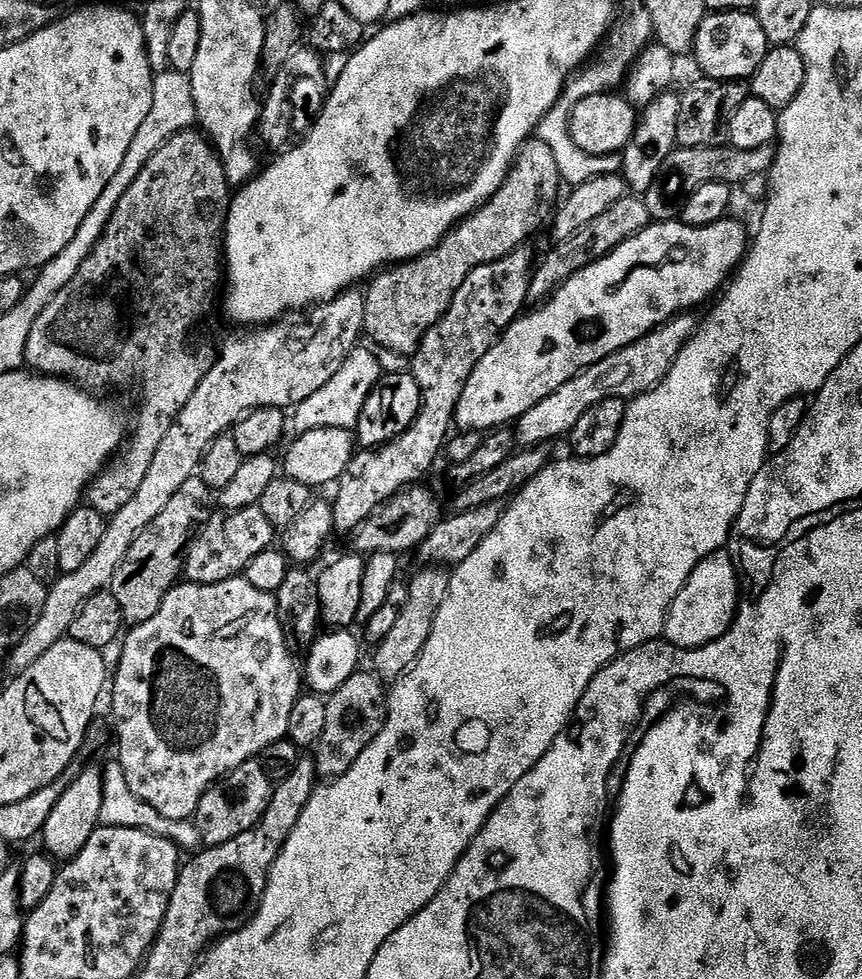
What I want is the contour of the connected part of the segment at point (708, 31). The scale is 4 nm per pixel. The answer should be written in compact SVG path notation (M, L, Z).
M751 11L712 12L704 17L702 26L698 26L694 57L703 75L710 80L751 81L752 75L762 66L770 45L762 22Z

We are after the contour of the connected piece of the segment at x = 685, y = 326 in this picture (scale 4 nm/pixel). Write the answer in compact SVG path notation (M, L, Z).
M681 314L673 316L666 324L660 325L652 332L647 332L638 342L610 354L602 362L594 366L584 368L566 386L558 386L550 398L542 398L538 406L526 410L520 419L515 421L514 431L516 442L520 446L540 446L544 440L552 440L555 436L567 437L574 430L574 422L594 406L594 402L602 402L606 398L618 398L629 401L656 388L666 378L670 366L678 358L678 354L684 349L684 344L696 333L698 320L695 315Z

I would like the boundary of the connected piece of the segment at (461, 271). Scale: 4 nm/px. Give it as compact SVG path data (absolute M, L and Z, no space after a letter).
M529 138L517 152L516 161L512 163L512 169L500 189L482 207L477 208L471 216L467 216L455 228L450 229L440 245L430 249L425 256L419 256L416 260L405 260L381 271L367 285L369 288L366 288L364 298L364 332L367 339L369 336L377 344L372 343L377 349L385 348L386 351L392 352L393 357L411 358L418 350L422 338L426 338L426 334L444 317L446 310L452 305L454 294L458 294L458 286L466 282L466 278L475 268L506 258L517 248L527 245L528 239L544 223L544 227L549 223L550 217L558 208L556 199L560 196L560 188L562 189L562 181L558 161L554 159L554 150L550 150L550 146L542 138Z

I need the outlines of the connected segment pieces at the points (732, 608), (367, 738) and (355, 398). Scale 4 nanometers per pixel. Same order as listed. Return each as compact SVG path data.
M727 549L708 555L694 568L671 604L663 639L680 649L698 649L713 644L732 628L739 608L740 578Z
M357 670L327 697L326 727L314 749L316 774L321 781L336 780L346 774L346 770L358 762L362 750L366 750L366 746L370 746L370 742L374 742L374 738L378 738L386 726L389 693L385 681L375 671L364 671Z
M358 346L347 356L341 369L334 374L334 378L330 378L330 382L326 382L326 386L322 386L322 390L310 394L310 398L295 405L294 428L296 424L297 433L323 428L355 429L362 407L366 404L366 398L373 392L374 386L384 375L384 369L381 368L376 356L378 354L373 349L370 351L364 347Z

